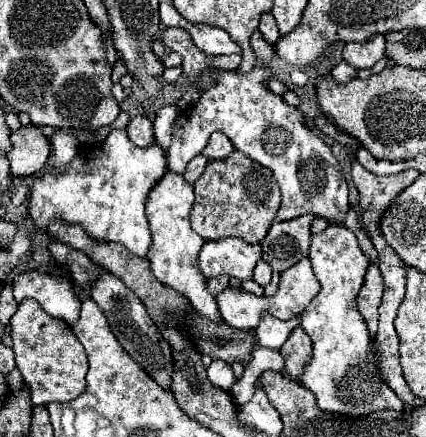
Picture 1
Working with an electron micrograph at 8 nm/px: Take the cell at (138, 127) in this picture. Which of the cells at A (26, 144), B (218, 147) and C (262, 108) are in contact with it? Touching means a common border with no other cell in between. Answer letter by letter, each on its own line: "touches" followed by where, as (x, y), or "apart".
A: apart
B: apart
C: apart

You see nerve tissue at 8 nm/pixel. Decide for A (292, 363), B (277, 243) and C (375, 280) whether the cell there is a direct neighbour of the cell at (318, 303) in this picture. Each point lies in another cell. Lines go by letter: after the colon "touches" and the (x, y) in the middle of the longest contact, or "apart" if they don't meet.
A: touches (311, 351)
B: touches (309, 246)
C: touches (356, 304)

